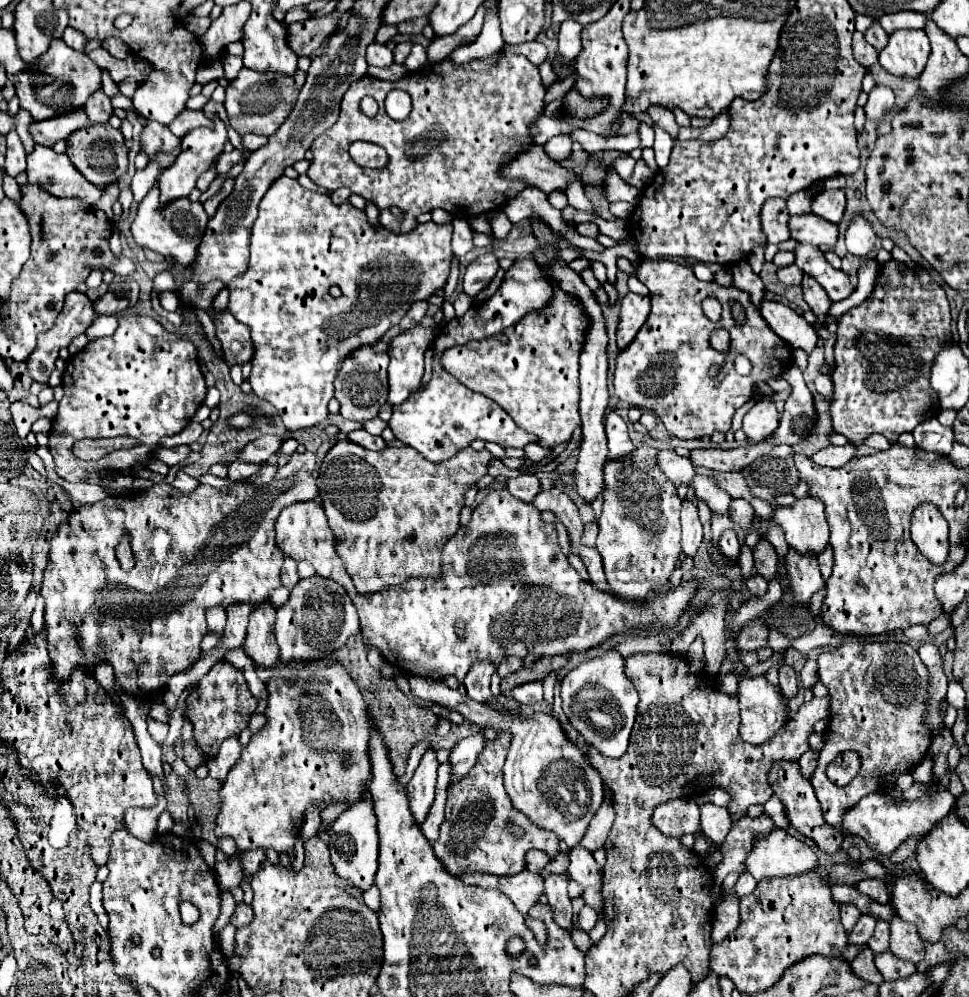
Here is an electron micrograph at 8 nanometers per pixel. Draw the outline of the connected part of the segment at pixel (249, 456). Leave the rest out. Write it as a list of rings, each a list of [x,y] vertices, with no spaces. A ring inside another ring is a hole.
[[[273,435],[257,437],[255,441],[247,443],[239,451],[239,461],[243,461],[243,463],[263,463],[279,449],[279,445],[281,445],[281,437],[273,437]]]

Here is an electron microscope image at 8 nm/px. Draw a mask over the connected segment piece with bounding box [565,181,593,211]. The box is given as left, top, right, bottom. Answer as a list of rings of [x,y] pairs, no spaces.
[[[573,181],[569,187],[567,187],[567,199],[569,199],[569,205],[573,205],[573,207],[577,207],[577,209],[585,209],[585,211],[593,211],[593,207],[591,207],[591,203],[589,203],[589,199],[585,197],[585,191],[583,191],[583,187],[581,187],[581,183],[579,181]]]

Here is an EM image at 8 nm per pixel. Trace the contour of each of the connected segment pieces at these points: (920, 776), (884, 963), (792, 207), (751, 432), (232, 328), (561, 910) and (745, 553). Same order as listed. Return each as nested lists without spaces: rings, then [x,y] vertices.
[[[929,753],[929,755],[925,757],[925,761],[921,761],[921,765],[917,765],[917,769],[913,769],[911,775],[913,775],[915,781],[927,783],[927,781],[931,779],[931,775],[933,775],[933,755]]]
[[[891,951],[877,953],[877,955],[875,955],[875,965],[877,965],[877,969],[879,969],[879,973],[883,975],[885,981],[907,979],[907,977],[909,977],[909,965],[913,965],[913,969],[915,969],[915,963],[901,961],[901,959],[893,957]]]
[[[805,189],[805,191],[797,191],[793,195],[789,195],[787,199],[787,209],[791,215],[801,215],[801,213],[807,213],[809,211],[809,205],[811,205],[811,197],[815,195],[815,191],[811,189]]]
[[[759,399],[753,409],[743,417],[743,431],[749,443],[757,445],[771,437],[779,425],[779,413],[771,399]]]
[[[229,311],[217,315],[215,321],[217,337],[225,351],[225,361],[231,367],[233,363],[245,363],[253,357],[253,343],[249,337],[249,327],[241,325]]]
[[[563,873],[557,875],[549,875],[545,879],[545,895],[547,901],[553,909],[553,915],[557,917],[557,925],[561,925],[563,929],[571,929],[571,899],[567,895],[567,885],[569,885],[569,877]]]
[[[744,544],[741,548],[738,566],[741,569],[743,579],[748,579],[750,571],[754,567],[754,559],[752,551]]]

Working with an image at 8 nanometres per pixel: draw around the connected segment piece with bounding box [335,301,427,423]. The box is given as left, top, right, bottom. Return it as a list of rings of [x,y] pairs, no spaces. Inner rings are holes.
[[[417,301],[409,307],[409,311],[405,313],[405,317],[401,319],[399,325],[395,325],[393,329],[389,329],[389,333],[385,333],[385,337],[373,345],[373,347],[361,347],[357,349],[353,355],[349,355],[345,361],[343,361],[343,367],[341,371],[337,373],[337,379],[335,379],[335,399],[339,401],[341,405],[341,415],[345,419],[351,419],[351,421],[367,421],[367,419],[373,419],[377,417],[377,411],[379,407],[387,401],[387,391],[389,391],[389,385],[387,385],[387,365],[389,365],[389,345],[391,345],[391,339],[395,335],[401,335],[409,329],[413,329],[415,325],[421,323],[421,319],[425,317],[427,313],[427,301]]]

